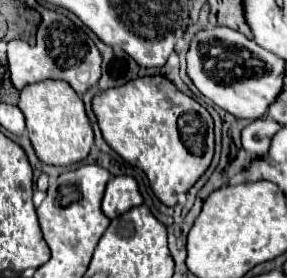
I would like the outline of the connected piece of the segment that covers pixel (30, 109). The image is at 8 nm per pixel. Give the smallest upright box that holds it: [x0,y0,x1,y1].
[18,80,94,166]

